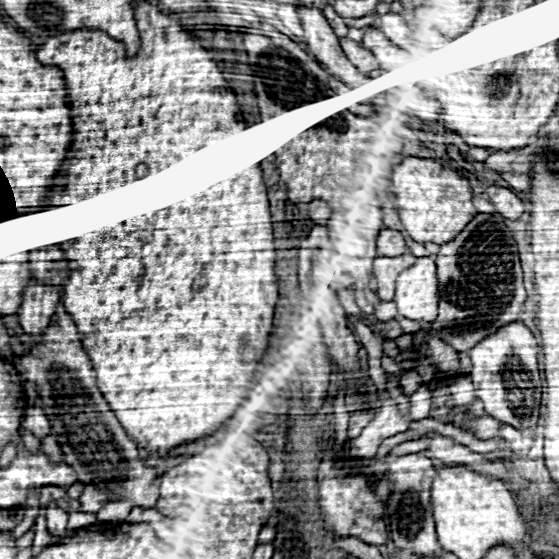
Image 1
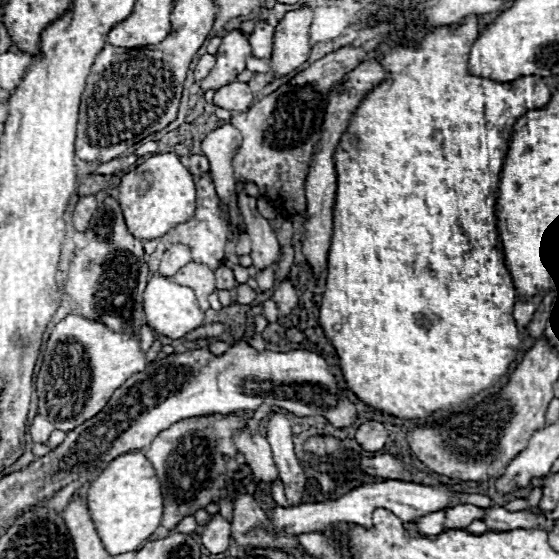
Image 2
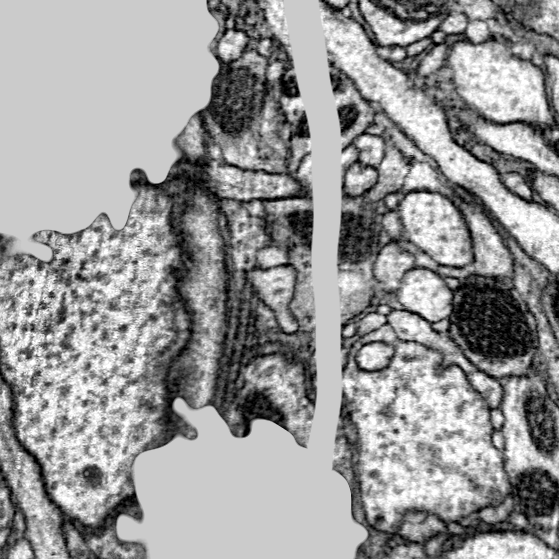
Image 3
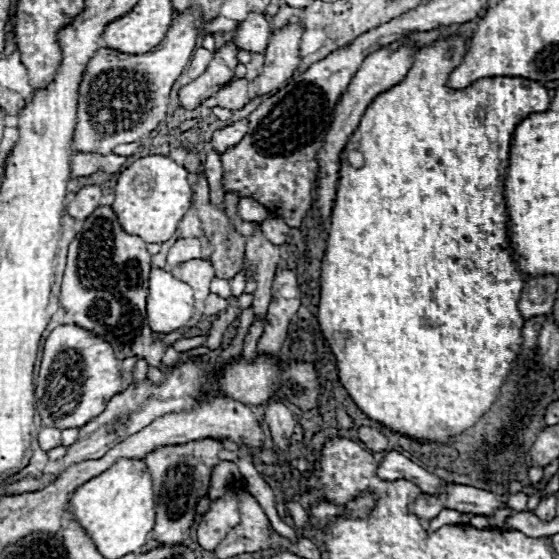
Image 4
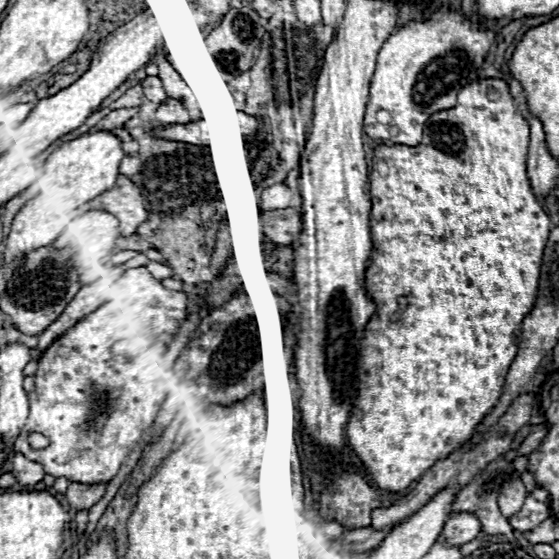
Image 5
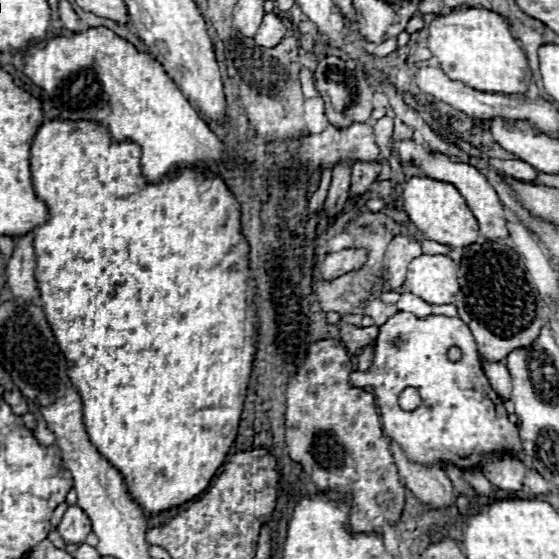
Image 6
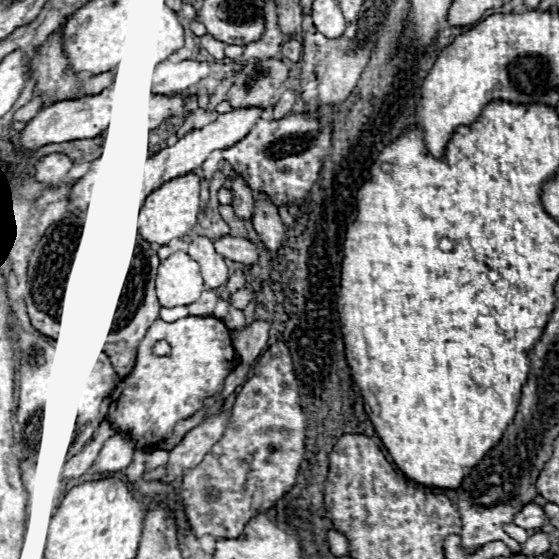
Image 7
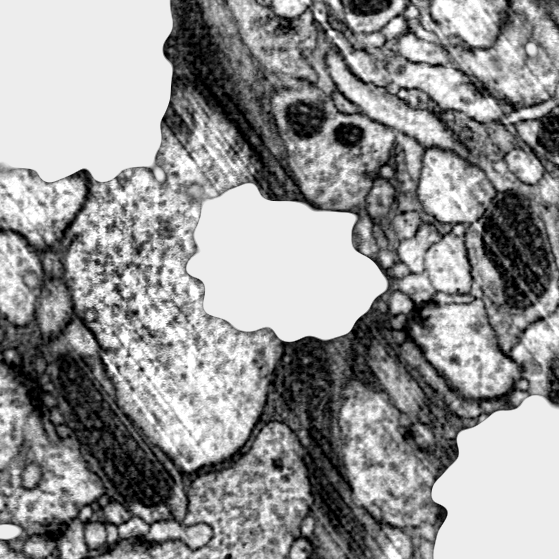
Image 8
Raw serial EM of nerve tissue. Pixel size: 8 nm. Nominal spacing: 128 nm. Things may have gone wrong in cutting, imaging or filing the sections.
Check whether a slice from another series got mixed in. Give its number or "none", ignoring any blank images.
none

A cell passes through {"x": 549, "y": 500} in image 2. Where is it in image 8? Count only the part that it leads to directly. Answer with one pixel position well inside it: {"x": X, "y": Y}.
{"x": 94, "y": 535}

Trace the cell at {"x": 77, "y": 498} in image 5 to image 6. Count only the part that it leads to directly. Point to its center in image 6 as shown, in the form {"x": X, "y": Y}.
{"x": 431, "y": 487}

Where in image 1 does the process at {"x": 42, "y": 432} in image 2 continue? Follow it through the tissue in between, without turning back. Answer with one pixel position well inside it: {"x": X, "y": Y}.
{"x": 517, "y": 441}

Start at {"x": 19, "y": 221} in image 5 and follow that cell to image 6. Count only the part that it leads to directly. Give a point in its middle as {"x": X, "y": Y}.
{"x": 483, "y": 202}

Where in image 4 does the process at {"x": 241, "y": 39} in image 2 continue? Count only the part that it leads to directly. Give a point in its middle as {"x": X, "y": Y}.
{"x": 221, "y": 72}

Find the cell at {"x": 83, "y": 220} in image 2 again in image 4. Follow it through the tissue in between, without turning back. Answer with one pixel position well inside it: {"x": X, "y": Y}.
{"x": 87, "y": 199}

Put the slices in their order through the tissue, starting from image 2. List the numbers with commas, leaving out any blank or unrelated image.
2, 4, 1, 8, 7, 6, 3, 5

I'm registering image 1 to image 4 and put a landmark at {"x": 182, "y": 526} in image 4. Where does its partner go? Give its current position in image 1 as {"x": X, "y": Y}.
{"x": 398, "y": 526}

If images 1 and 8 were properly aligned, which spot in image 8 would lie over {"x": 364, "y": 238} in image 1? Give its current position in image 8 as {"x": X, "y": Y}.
{"x": 393, "y": 229}

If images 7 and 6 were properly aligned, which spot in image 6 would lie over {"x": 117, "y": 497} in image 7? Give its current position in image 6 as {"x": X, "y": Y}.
{"x": 483, "y": 501}

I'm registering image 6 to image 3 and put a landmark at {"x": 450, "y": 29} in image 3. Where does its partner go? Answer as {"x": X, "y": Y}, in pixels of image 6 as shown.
{"x": 436, "y": 12}

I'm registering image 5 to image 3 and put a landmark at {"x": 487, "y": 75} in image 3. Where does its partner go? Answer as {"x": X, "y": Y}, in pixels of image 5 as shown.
{"x": 61, "y": 12}

